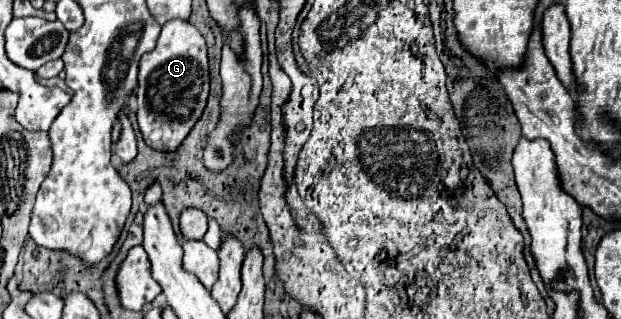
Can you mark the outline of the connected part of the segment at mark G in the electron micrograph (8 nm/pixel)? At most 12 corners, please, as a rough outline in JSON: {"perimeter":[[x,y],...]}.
{"perimeter":[[169,20],[139,62],[147,146],[175,150],[209,94],[207,48]]}

